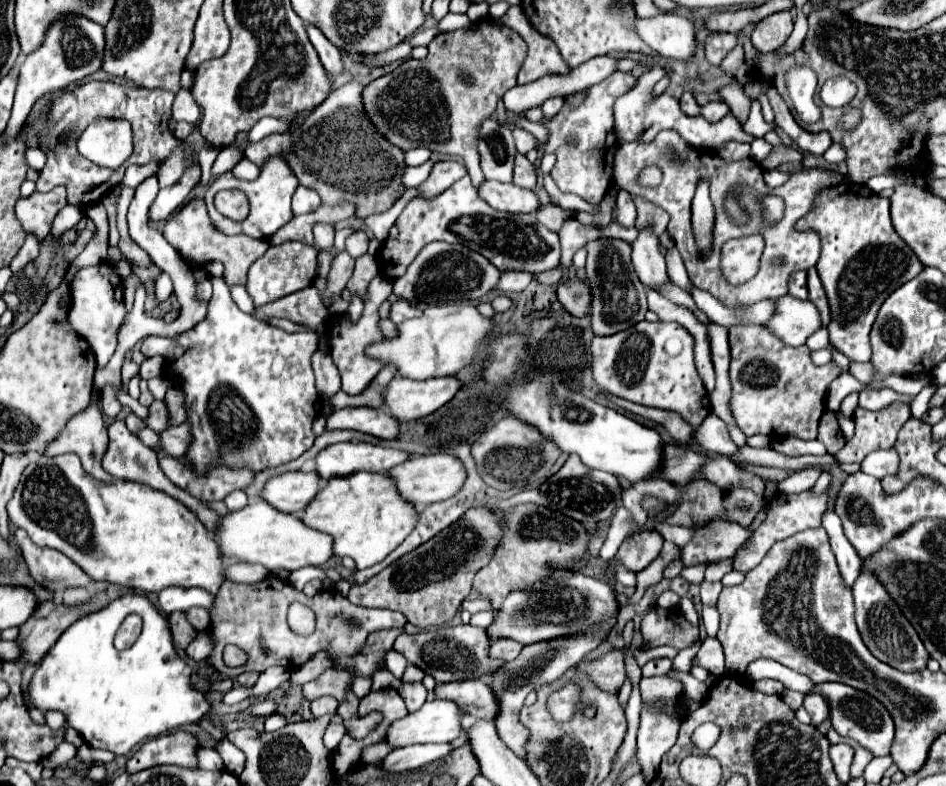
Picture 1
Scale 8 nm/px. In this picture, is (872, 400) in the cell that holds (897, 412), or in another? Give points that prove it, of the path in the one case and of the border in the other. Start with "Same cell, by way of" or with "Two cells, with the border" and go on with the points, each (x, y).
Two cells, with the border (858, 407), (866, 411), (878, 412), (895, 402), (910, 405)

